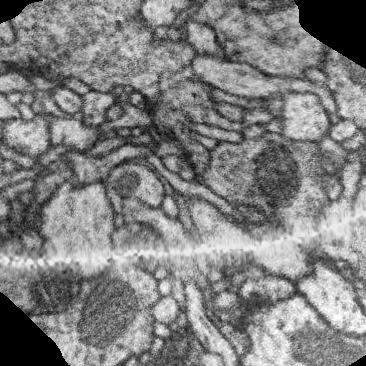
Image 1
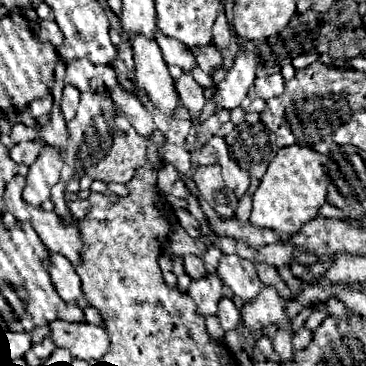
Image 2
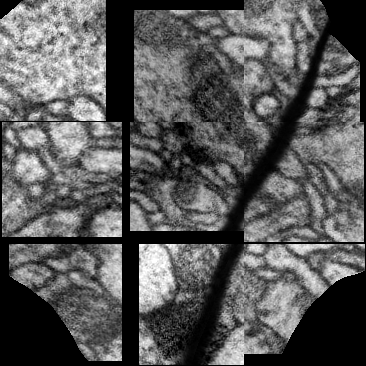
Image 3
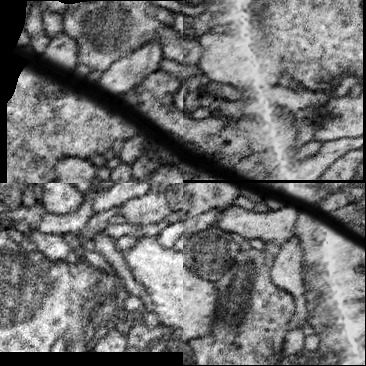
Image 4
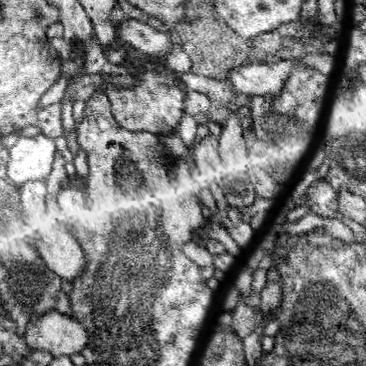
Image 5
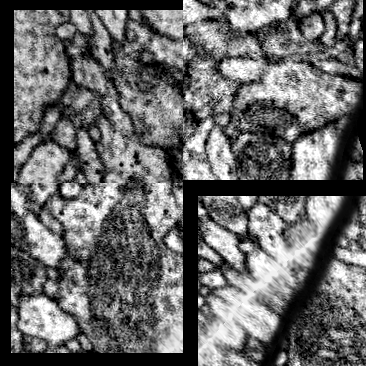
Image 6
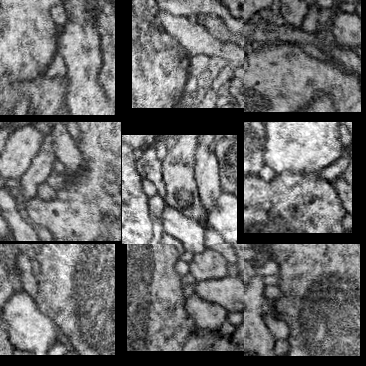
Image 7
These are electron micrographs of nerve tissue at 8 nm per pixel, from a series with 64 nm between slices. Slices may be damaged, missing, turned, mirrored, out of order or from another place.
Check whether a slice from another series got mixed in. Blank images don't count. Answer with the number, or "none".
none

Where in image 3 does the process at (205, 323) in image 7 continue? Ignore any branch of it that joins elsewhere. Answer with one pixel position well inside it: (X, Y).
(81, 108)

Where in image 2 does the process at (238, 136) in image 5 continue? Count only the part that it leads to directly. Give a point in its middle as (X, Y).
(228, 95)

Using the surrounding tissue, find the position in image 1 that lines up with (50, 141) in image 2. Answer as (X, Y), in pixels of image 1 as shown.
(326, 149)

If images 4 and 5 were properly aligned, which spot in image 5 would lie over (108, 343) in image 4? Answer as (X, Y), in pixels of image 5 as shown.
(355, 215)

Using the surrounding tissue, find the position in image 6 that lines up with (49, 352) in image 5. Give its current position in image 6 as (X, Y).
(44, 336)

